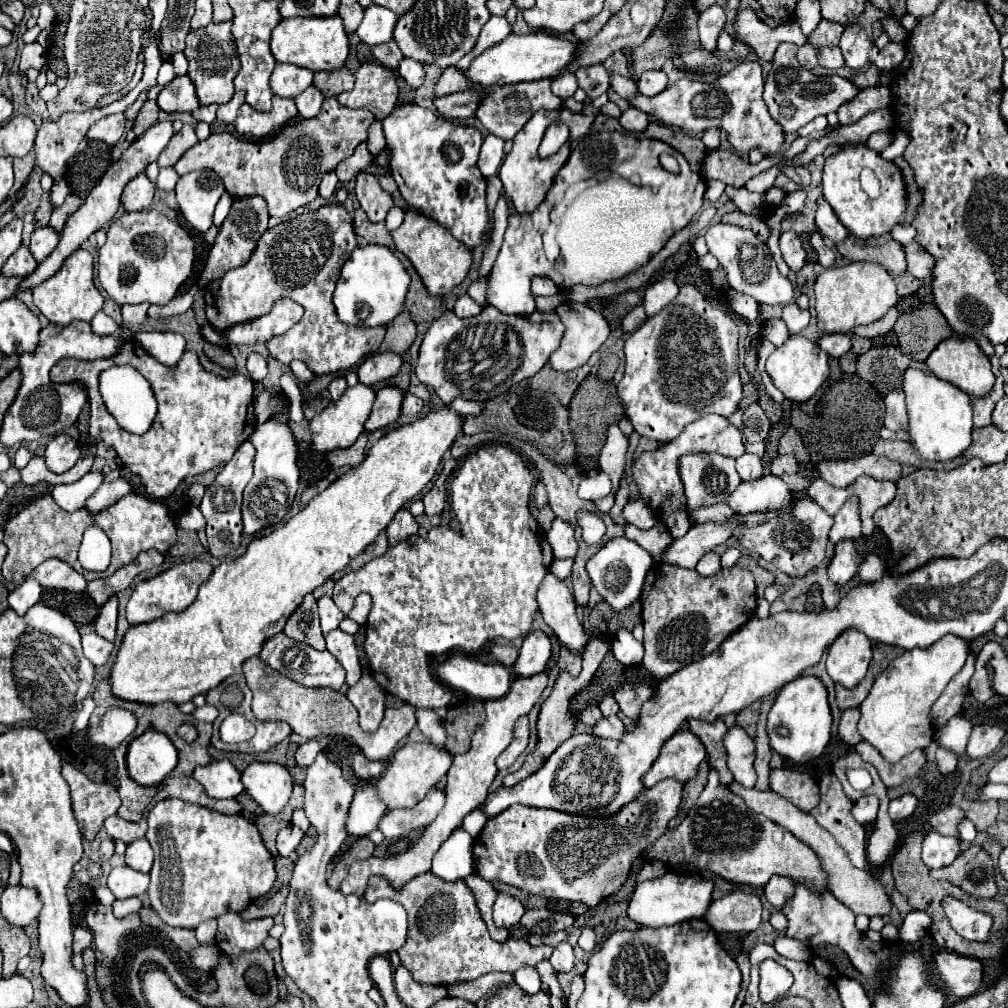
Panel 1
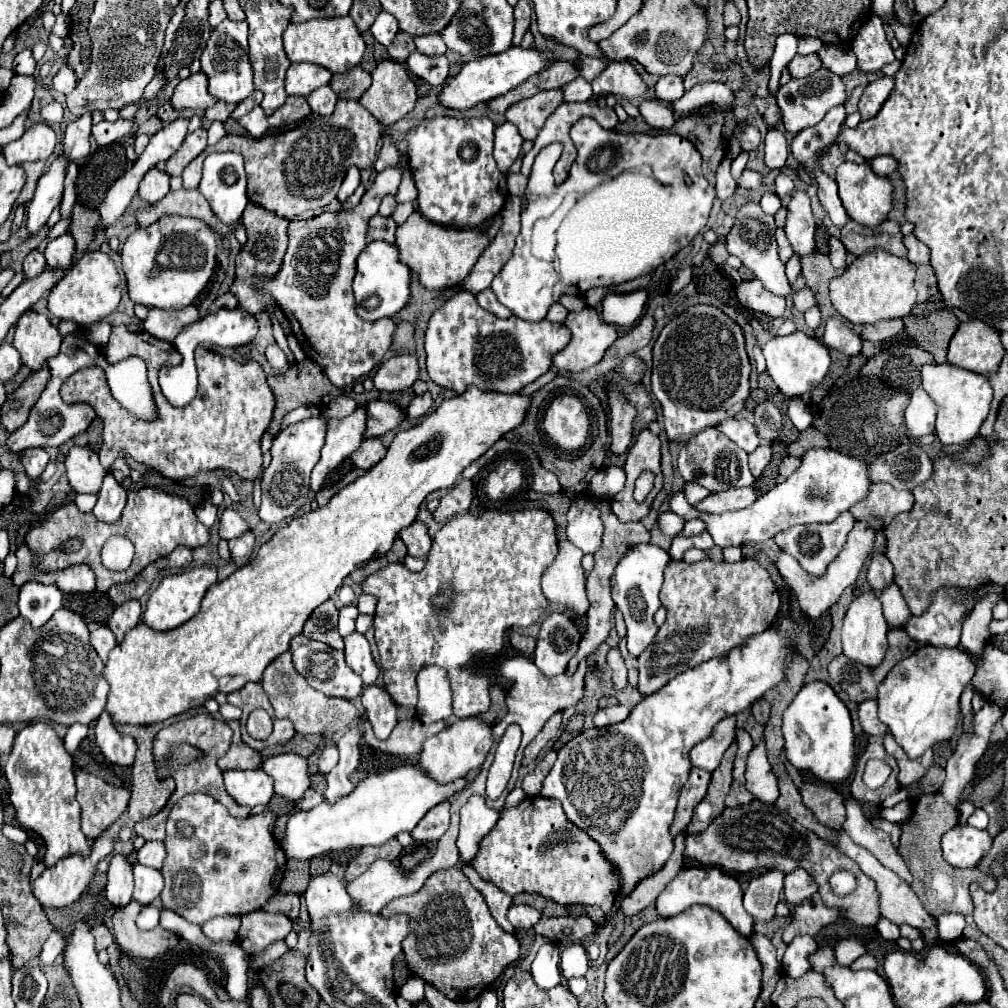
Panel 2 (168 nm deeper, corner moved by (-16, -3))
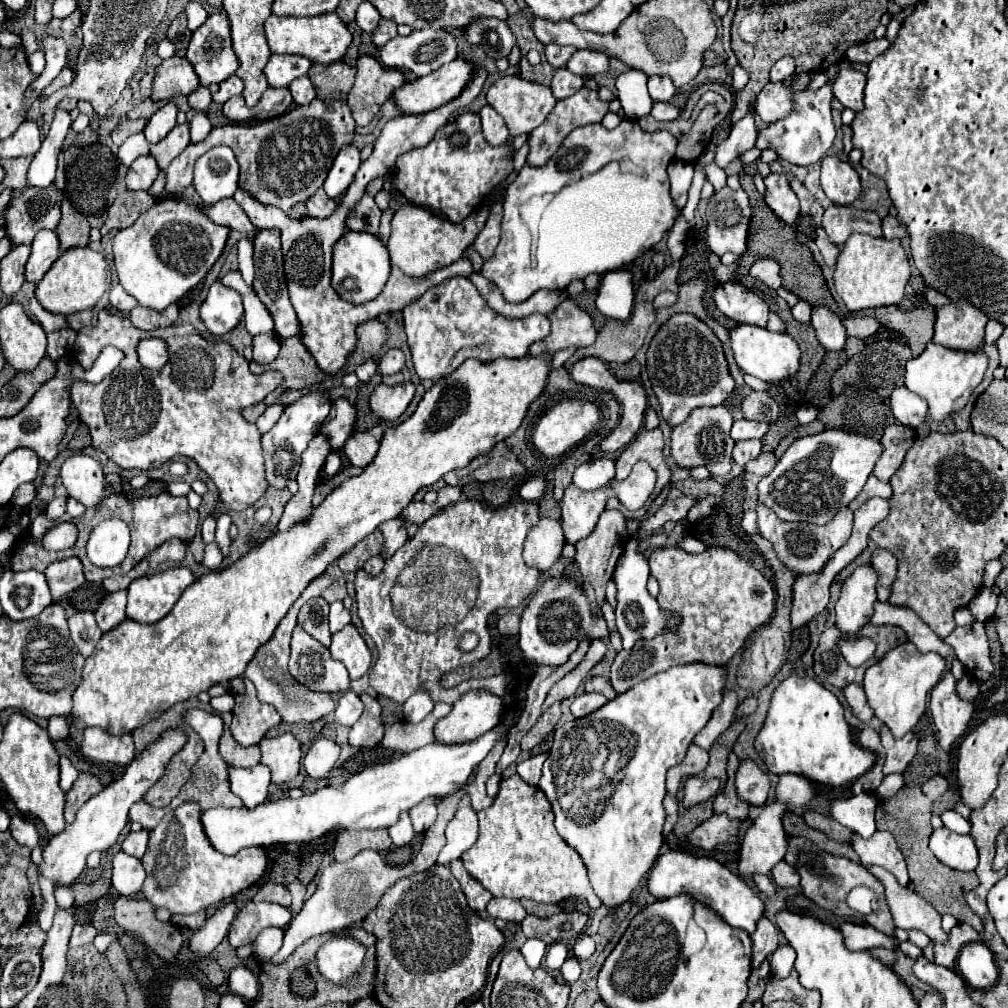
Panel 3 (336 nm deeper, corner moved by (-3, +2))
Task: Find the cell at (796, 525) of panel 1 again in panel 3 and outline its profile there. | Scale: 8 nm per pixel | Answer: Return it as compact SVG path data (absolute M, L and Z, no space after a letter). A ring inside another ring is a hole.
M757 503L757 517L759 517L757 523L759 523L761 535L773 543L773 549L781 559L781 563L787 565L787 569L791 569L797 575L811 575L811 573L817 573L827 563L827 559L847 541L847 537L851 535L853 513L847 507L839 509L839 513L827 525L787 523L777 519L777 515L771 513L771 509Z

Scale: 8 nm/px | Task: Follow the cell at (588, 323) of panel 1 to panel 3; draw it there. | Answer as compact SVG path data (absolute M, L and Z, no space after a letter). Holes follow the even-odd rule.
M565 299L547 317L551 321L551 335L531 345L529 355L533 357L539 357L543 353L555 353L569 347L583 349L593 345L597 339L597 331L593 327L591 317L569 299Z

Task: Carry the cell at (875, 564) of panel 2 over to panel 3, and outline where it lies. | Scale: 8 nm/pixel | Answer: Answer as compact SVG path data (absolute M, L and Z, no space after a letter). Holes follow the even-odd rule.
M875 549L873 555L871 555L869 565L879 575L879 581L877 581L877 599L879 601L887 601L889 595L891 595L891 583L895 579L895 565L897 565L897 561L895 561L895 557L889 551Z

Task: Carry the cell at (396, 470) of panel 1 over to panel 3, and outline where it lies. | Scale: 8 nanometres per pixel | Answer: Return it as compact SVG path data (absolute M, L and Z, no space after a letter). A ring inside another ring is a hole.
M551 355L497 359L493 363L467 359L451 375L437 381L437 385L423 395L409 419L383 433L375 459L361 471L361 475L351 477L333 489L319 507L311 509L307 521L295 523L287 531L275 529L261 545L249 549L249 553L245 553L233 565L199 577L191 587L185 589L173 611L159 623L141 625L125 619L115 629L105 633L95 651L87 657L81 673L81 685L75 689L71 717L77 721L77 727L101 727L115 735L129 733L131 729L143 727L147 721L157 719L173 703L197 697L211 685L223 685L235 677L241 677L257 649L271 639L289 607L299 599L311 581L327 573L331 563L339 561L359 541L379 529L383 521L399 517L421 487L437 483L447 471L461 469L475 455L489 453L495 443L513 435L521 425L531 401L543 391L549 371Z

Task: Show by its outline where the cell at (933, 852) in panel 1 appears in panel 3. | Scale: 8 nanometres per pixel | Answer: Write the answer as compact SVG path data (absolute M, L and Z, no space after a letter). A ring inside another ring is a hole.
M935 829L929 839L929 849L947 867L957 871L973 871L977 865L975 839L967 833L955 833L951 829Z

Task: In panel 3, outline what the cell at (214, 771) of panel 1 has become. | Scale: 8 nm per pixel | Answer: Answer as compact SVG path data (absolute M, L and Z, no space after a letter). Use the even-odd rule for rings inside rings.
M255 765L249 769L229 767L229 785L231 791L241 797L245 807L257 807L267 799L267 789L271 783L269 769L265 765Z

